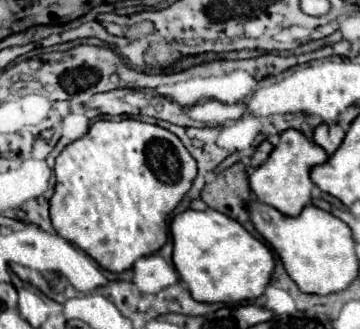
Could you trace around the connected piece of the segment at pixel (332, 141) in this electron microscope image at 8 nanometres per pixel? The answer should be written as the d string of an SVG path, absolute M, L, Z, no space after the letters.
M318 125L314 129L314 143L318 143L328 155L332 155L344 139L344 129L340 125Z

